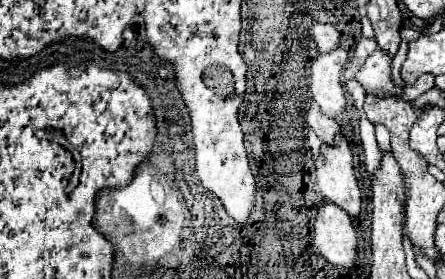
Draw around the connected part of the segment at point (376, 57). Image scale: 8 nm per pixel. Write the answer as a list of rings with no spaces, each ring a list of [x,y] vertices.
[[[376,50],[360,68],[360,74],[356,74],[356,80],[364,86],[366,92],[386,90],[386,92],[392,92],[394,96],[398,96],[398,92],[402,92],[402,90],[398,86],[394,86],[394,82],[390,80],[390,64],[392,64],[392,60],[386,54],[380,54],[380,50]]]

